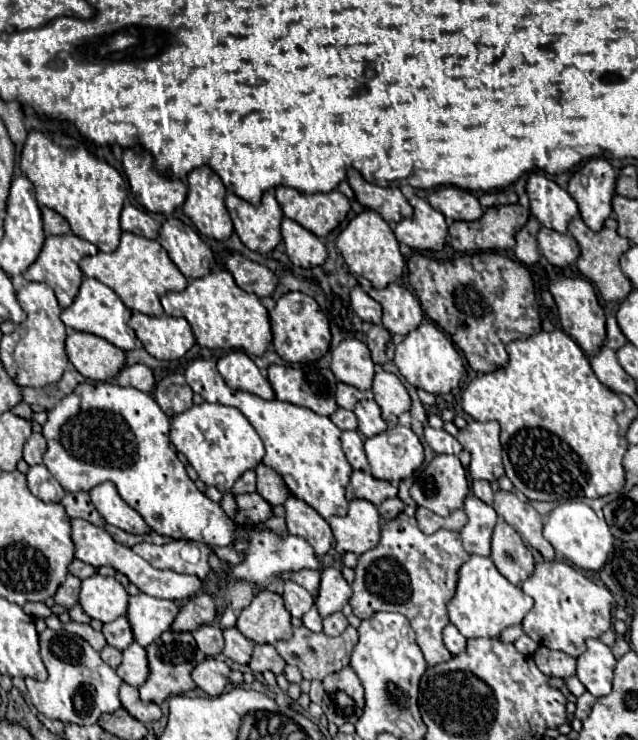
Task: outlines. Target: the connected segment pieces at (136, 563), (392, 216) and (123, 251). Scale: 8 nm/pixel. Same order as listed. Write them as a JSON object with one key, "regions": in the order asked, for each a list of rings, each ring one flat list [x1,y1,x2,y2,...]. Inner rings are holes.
{"regions":[[[72,519,72,541,76,545,76,557,84,563,90,563,92,567,102,567,102,565,110,565,116,571,124,573,130,583,134,583,142,593,152,595,152,597,160,597,160,599,172,599,172,601,186,601,188,597,196,595,202,587,202,581,194,575,180,575,176,571,162,571,162,569,154,569,148,561,144,561,140,555,136,555,130,547,116,543,106,529,96,527,84,519]],[[356,169,348,171,348,183,354,189,356,201,380,213,388,223,398,223,412,215,412,207,398,187,380,187,376,183,368,183]],[[122,233,120,245,116,251,84,257,78,265,86,277,98,279,100,283,108,285,124,301,128,309,140,311,152,317,160,317,164,313,160,305,160,297,166,291,184,291,188,283,158,241,134,235,134,233]]]}

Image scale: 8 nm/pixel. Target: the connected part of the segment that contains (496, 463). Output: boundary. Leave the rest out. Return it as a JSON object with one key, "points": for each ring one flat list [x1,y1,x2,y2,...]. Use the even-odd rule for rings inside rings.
{"points":[[468,419,468,425,458,431,456,439,472,455,468,467,472,479,496,481,498,477,504,475,504,465,500,455,502,447,498,435,500,435,500,427,494,421,482,423,482,421]]}

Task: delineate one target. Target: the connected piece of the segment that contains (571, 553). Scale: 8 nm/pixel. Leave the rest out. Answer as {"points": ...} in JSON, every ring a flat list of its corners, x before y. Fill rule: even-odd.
{"points":[[609,494,598,499,583,497,582,501,585,503,580,503,580,501,564,501,564,503,560,503,558,507,554,507,550,511,548,521,544,523,544,537,550,541,550,545,558,553,562,553,578,569,584,569,584,571,590,571,590,569,596,571,596,569,600,569,606,563,608,553,612,551,612,541,614,541,614,537,612,537,606,521,600,519,600,516,603,516,602,508,618,497,619,495,617,494],[587,501,592,503,592,507,596,513,586,505]]}

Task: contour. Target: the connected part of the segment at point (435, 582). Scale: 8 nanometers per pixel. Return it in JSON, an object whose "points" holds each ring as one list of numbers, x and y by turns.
{"points":[[400,513,396,519,386,521,382,525,382,537,380,537,378,547,374,547,374,549,370,549,370,551,366,551,358,557,358,565,354,569,356,579,352,583,354,593,350,597,352,611,360,619,368,619,378,611,402,613,410,621,412,629,416,631,418,645,420,645,426,661,430,665,450,661,452,653,444,647,444,641,442,641,442,629,450,623,446,605,454,597,454,589,456,589,456,583,458,583,458,569,468,559,470,559,470,555,462,547,460,533,454,533,454,531,448,531,448,529,438,529,436,533,426,535,418,529,418,523,416,523,414,517,408,517,406,513]]}

